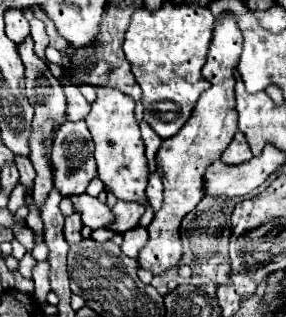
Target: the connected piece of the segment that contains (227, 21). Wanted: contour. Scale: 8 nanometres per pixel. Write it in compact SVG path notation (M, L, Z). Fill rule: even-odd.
M234 16L222 18L214 26L214 38L210 44L206 68L202 68L204 78L212 84L198 100L190 122L182 126L178 134L168 140L162 140L162 146L156 154L156 168L164 182L164 202L156 212L154 222L148 226L148 244L138 254L138 264L144 270L150 270L154 276L162 274L174 266L178 266L182 258L182 242L180 242L180 222L182 218L198 206L204 198L204 172L210 164L214 164L222 152L232 142L238 132L238 114L236 114L236 98L234 98L234 70L242 52L242 32L236 26Z

